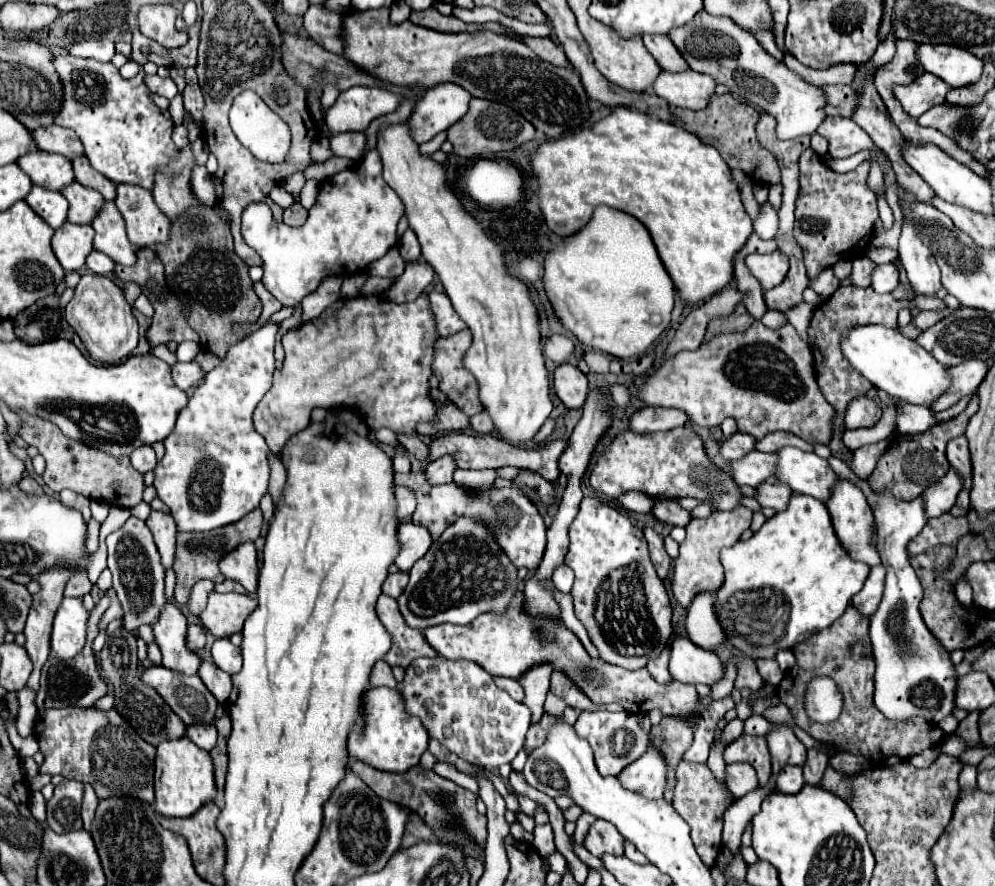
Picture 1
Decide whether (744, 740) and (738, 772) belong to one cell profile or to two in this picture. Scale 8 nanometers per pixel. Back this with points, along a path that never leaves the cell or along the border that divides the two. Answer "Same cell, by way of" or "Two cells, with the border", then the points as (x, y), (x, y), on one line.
Two cells, with the border (727, 765), (732, 765), (733, 763), (749, 763), (750, 766), (754, 767), (756, 771), (756, 776), (758, 777), (760, 786)

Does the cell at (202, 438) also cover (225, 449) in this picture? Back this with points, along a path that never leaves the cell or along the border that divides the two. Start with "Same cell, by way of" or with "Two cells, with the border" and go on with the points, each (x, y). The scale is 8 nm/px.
Same cell, by way of (227, 444)

